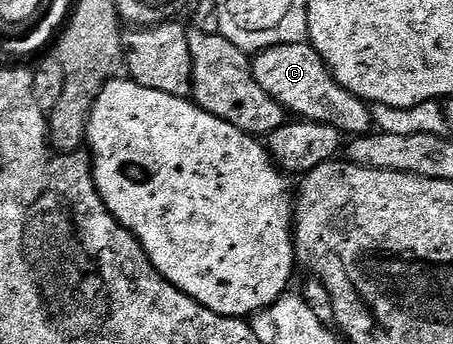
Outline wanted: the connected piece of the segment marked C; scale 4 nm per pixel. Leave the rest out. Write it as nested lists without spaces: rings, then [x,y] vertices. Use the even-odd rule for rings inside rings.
[[[283,43],[278,47],[269,47],[256,52],[251,62],[255,81],[259,81],[259,85],[263,85],[263,89],[267,89],[269,96],[286,112],[293,114],[294,111],[294,116],[302,119],[338,127],[349,137],[370,134],[374,126],[370,104],[339,85],[312,43]]]

